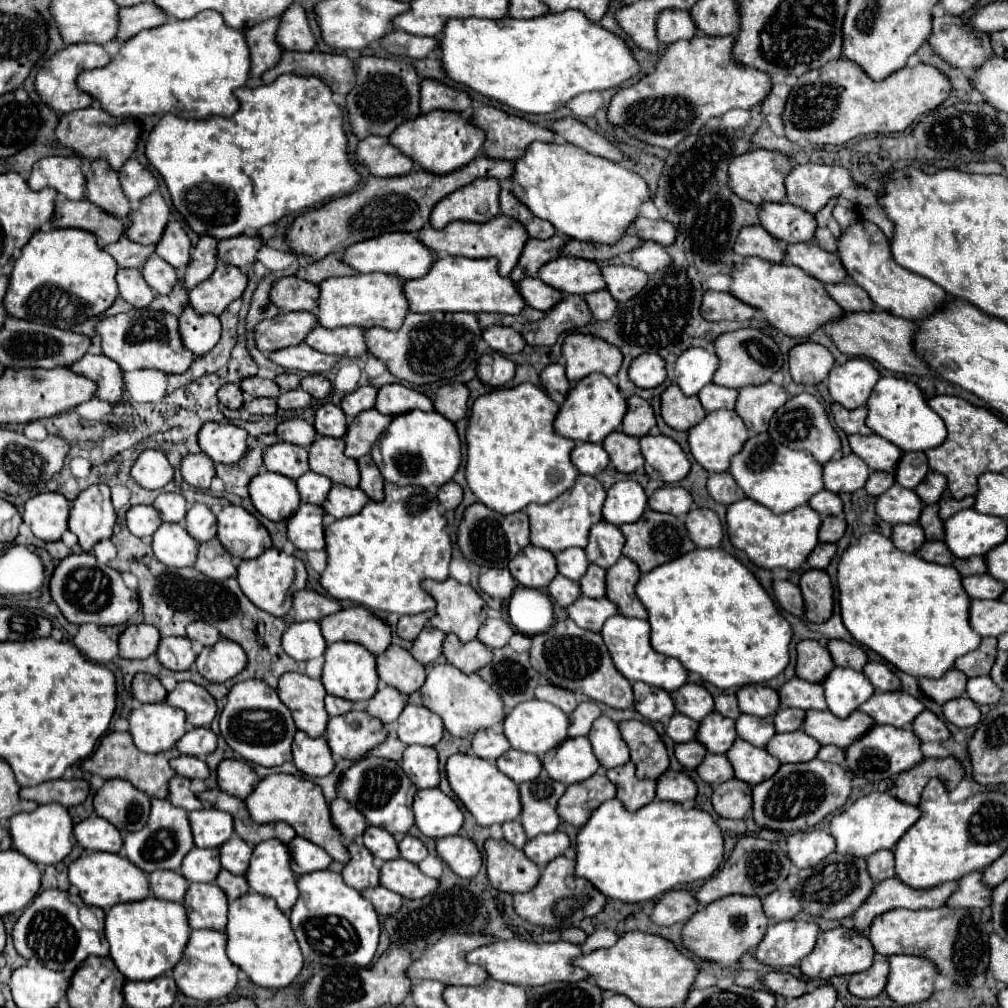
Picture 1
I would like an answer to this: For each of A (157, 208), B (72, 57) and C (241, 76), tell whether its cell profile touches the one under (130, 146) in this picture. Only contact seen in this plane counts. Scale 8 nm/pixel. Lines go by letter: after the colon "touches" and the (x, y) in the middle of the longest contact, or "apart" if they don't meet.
A: apart
B: touches (76, 110)
C: touches (116, 116)

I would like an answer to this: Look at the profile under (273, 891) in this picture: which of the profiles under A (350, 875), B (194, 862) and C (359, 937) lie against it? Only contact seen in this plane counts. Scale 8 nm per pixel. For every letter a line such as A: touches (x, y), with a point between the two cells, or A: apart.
A: apart
B: apart
C: touches (298, 894)

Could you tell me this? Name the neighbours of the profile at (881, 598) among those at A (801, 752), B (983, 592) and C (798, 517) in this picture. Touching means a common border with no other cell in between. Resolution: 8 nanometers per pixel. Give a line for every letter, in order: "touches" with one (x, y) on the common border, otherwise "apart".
A: apart
B: touches (963, 589)
C: apart

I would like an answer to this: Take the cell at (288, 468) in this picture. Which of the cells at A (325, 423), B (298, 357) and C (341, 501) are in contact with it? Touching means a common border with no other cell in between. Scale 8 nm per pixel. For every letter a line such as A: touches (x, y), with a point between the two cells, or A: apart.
A: apart
B: apart
C: apart

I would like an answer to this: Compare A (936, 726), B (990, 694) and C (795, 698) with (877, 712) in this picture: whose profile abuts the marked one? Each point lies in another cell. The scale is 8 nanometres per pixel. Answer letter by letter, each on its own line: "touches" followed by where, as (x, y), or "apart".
A: touches (916, 716)
B: apart
C: apart

